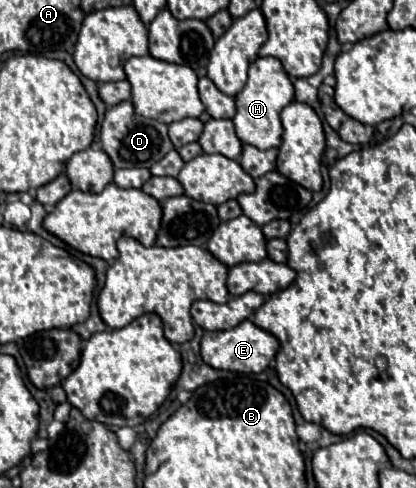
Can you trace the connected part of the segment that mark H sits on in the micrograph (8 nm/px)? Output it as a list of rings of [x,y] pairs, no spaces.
[[[258,58],[248,68],[248,82],[242,92],[236,94],[236,116],[234,126],[236,134],[244,144],[258,146],[260,150],[280,146],[282,142],[282,122],[280,112],[294,100],[294,86],[280,64],[278,58]]]

